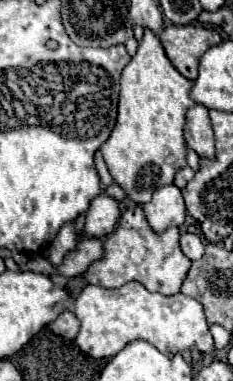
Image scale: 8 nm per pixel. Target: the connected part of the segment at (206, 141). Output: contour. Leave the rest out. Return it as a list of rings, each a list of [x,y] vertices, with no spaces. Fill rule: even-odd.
[[[196,104],[194,108],[188,110],[186,114],[188,124],[184,130],[188,146],[202,158],[214,158],[216,148],[214,148],[214,130],[208,120],[208,110],[202,104]]]

